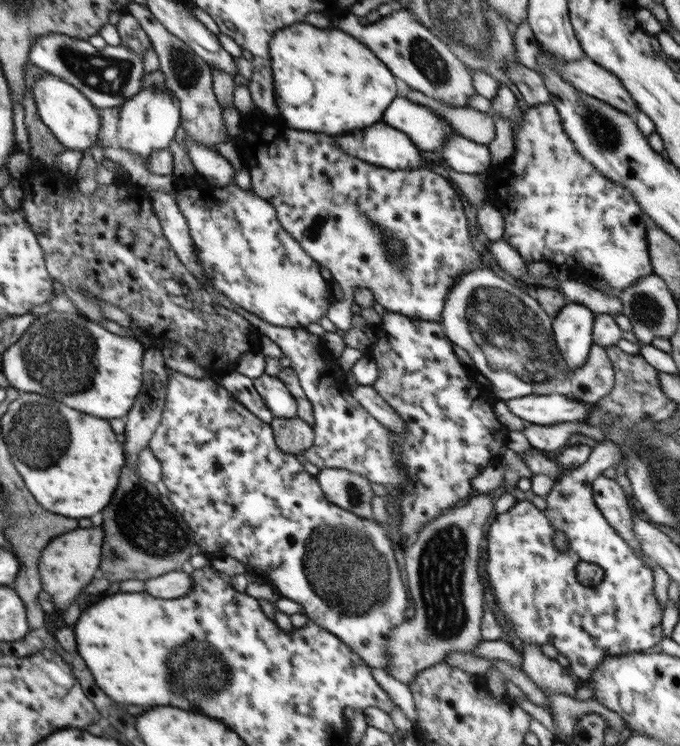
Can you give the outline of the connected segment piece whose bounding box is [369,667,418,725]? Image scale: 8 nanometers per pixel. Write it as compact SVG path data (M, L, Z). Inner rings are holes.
M369 667L374 680L380 685L382 690L388 693L388 696L393 700L400 710L404 711L408 720L413 725L418 722L418 712L414 706L413 696L409 685L402 684L399 680L396 680L386 670L376 667Z

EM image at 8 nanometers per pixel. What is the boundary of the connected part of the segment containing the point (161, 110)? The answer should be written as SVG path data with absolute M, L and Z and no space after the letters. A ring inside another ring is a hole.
M166 88L142 89L138 94L128 97L120 106L118 121L119 146L135 153L148 168L149 156L155 150L168 149L174 141L176 130L181 124L181 114L178 101L172 92Z

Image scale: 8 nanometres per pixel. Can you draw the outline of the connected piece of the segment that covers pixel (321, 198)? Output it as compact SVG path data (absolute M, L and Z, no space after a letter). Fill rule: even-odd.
M257 106L252 113L254 113L254 140L258 144L258 146L252 146L252 150L258 154L258 158L254 158L254 162L250 164L250 166L258 164L258 172L249 172L251 174L252 190L260 198L263 198L272 205L282 229L288 232L290 237L298 241L300 247L316 263L326 267L332 273L332 279L340 284L346 298L353 296L355 290L367 289L373 295L375 303L380 304L386 311L403 314L405 317L422 319L423 321L440 322L444 302L446 302L449 288L452 288L452 283L460 278L462 274L470 272L470 270L486 268L482 263L480 255L473 248L468 220L466 215L464 215L462 201L460 201L461 196L452 187L450 180L425 168L390 170L371 165L359 158L344 154L343 150L338 150L336 142L330 136L326 136L326 134L312 134L312 132L290 130L287 125L283 124L281 119L271 119L268 114L261 112Z

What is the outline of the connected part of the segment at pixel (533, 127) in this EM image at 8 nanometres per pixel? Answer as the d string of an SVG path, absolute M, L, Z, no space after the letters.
M552 103L538 104L530 106L526 112L524 112L523 121L519 126L512 127L515 151L509 158L510 160L506 164L508 172L510 172L507 180L495 180L490 179L486 185L488 188L488 196L492 198L492 204L500 214L502 214L505 222L505 231L503 240L516 250L516 253L524 259L526 262L535 263L540 261L551 262L556 250L562 250L566 252L568 256L572 256L576 264L580 264L590 271L592 275L598 275L602 279L606 280L608 286L612 287L616 293L632 287L635 282L638 282L644 277L654 275L652 272L652 264L650 262L650 254L648 254L648 240L646 240L646 230L644 230L645 213L635 202L634 197L617 182L612 182L609 178L606 178L601 172L598 172L591 162L588 162L576 149L574 143L570 140L570 137L566 134L564 127L562 126L562 119L558 116L558 111Z

